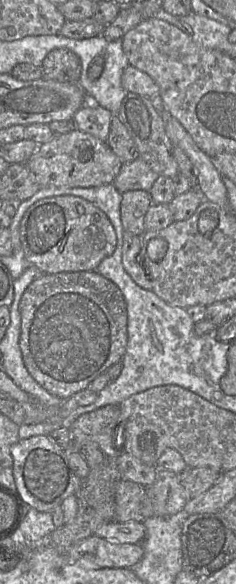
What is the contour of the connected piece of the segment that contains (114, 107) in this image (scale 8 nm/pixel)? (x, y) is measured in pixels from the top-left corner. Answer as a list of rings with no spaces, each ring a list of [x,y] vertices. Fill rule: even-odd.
[[[113,41],[110,48],[112,54],[103,58],[103,71],[99,78],[92,80],[89,69],[79,78],[79,84],[86,92],[88,100],[96,102],[116,115],[127,91],[123,88],[121,78],[123,71],[129,65],[122,47],[122,41]]]

